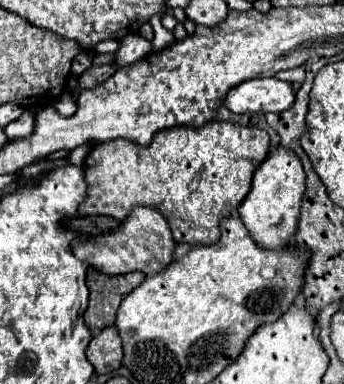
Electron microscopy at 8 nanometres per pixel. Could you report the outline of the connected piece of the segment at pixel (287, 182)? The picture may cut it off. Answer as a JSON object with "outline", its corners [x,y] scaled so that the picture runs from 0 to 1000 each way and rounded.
{"outline":[[[808,380],[802,391],[785,391],[779,411],[750,432],[750,443],[738,448],[733,495],[692,542],[715,599],[727,604],[733,625],[750,641],[773,651],[820,651],[843,635],[866,594],[884,469],[890,469],[890,453],[878,443],[866,406],[849,391],[831,391],[820,380]]]}

